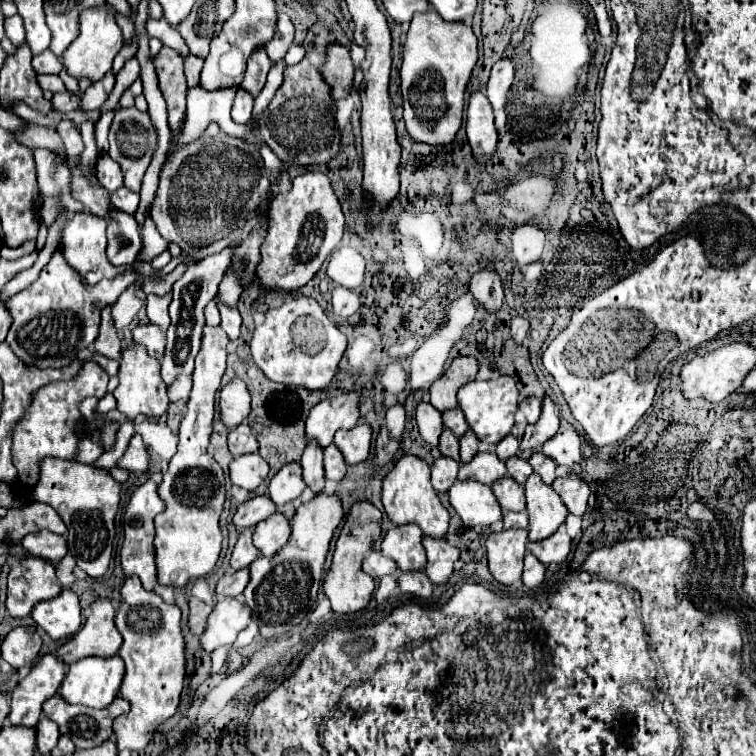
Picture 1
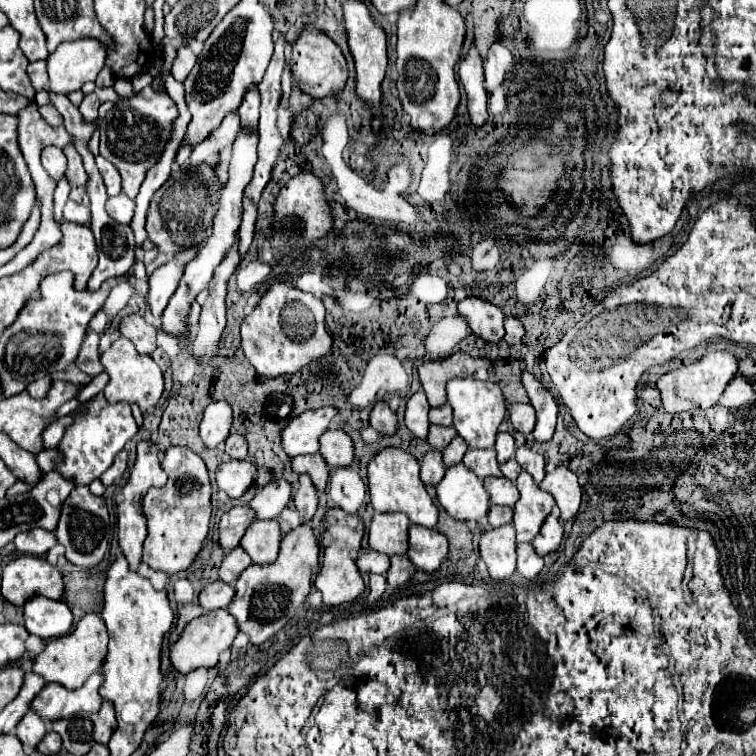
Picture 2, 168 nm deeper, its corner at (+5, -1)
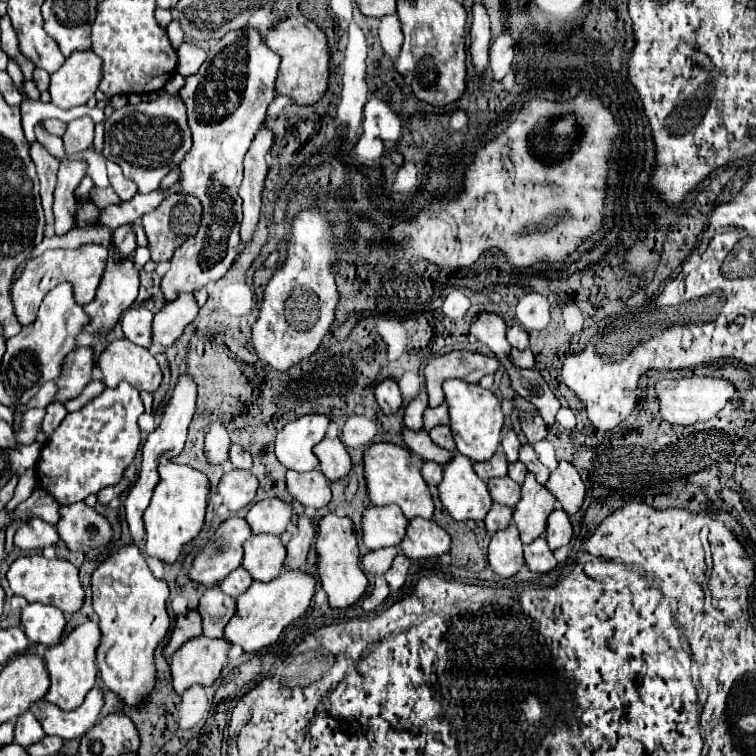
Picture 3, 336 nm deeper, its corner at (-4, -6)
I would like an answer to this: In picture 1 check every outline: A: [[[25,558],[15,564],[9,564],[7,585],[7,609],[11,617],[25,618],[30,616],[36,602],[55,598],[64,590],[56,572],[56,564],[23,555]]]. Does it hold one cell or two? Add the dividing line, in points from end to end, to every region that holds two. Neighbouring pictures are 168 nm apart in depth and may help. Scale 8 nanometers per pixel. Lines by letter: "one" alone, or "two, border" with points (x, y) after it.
A: one

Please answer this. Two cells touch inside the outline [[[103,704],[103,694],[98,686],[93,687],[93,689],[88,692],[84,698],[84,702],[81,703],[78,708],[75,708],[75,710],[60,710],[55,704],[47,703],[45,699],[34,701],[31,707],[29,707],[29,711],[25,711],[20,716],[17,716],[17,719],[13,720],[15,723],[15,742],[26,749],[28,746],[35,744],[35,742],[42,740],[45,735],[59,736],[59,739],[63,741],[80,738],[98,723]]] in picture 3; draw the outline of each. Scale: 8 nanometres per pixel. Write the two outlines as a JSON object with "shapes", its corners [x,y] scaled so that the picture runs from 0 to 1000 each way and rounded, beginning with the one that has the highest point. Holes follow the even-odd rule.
{"shapes":[[[[123,909],[112,921],[111,929],[99,939],[83,940],[62,926],[49,926],[38,940],[46,946],[48,955],[65,974],[78,974],[83,980],[106,976],[132,952],[138,923],[132,909]]],[[[33,940],[17,954],[20,956],[20,981],[33,991],[46,984],[46,981],[52,981],[52,979],[56,979],[61,972],[57,967],[57,962],[54,962],[52,955],[48,955],[46,946],[40,940]]]]}

